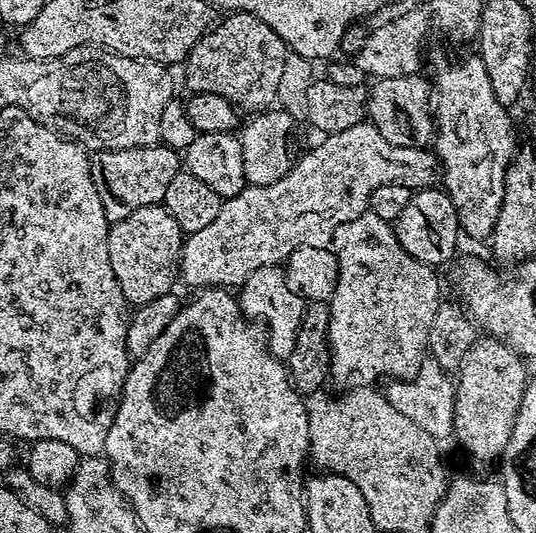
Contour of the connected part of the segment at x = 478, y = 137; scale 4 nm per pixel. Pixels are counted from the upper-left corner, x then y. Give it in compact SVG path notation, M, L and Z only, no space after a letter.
M471 55L464 61L459 61L456 65L447 65L439 74L433 78L433 116L434 116L434 140L433 152L437 158L438 164L441 166L441 182L442 188L449 195L449 199L453 199L453 207L457 207L457 219L459 220L460 230L464 234L467 233L471 237L490 238L493 227L497 223L497 215L501 215L501 203L505 195L505 175L507 168L511 165L511 159L517 152L517 144L515 145L515 125L511 122L508 106L501 104L497 99L497 95L493 95L493 86L489 83L489 75L485 72L485 63L477 55Z

